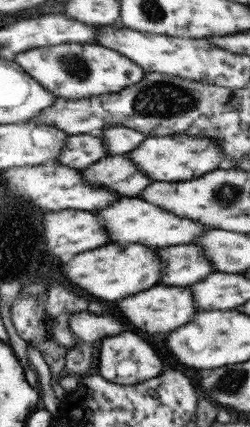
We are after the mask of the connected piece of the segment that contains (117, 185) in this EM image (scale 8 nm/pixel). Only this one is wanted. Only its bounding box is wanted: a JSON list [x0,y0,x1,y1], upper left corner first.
[83,154,155,198]

